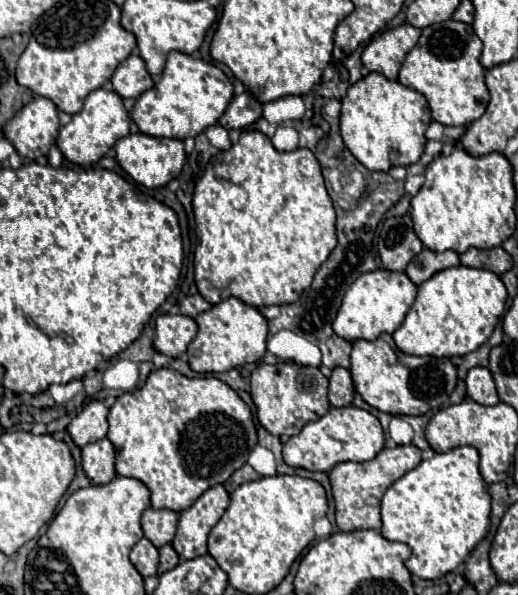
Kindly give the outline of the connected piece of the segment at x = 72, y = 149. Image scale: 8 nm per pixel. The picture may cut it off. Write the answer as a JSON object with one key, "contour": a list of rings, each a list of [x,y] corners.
{"contour":[[[99,88],[87,96],[83,110],[73,114],[71,122],[59,130],[57,146],[69,162],[77,166],[89,166],[99,162],[107,154],[107,150],[113,148],[113,144],[125,138],[127,134],[129,134],[129,114],[123,106],[123,100],[113,90]]]}

